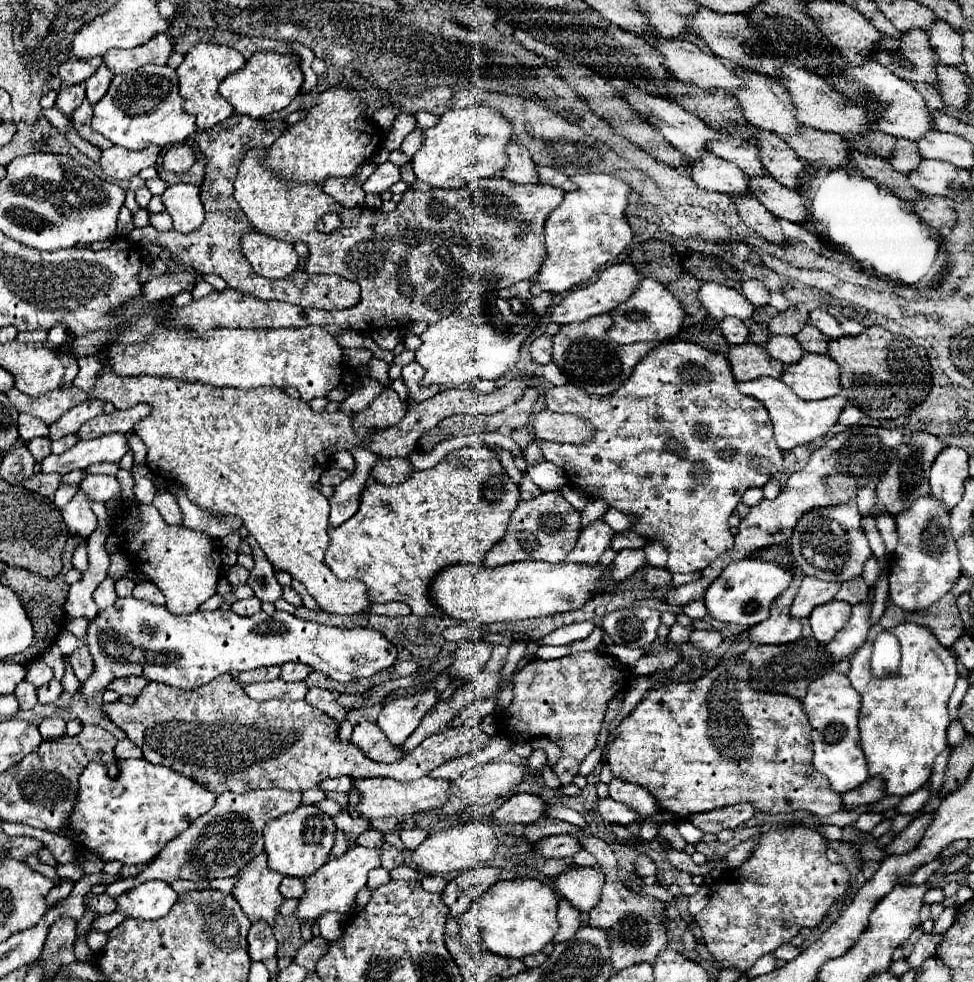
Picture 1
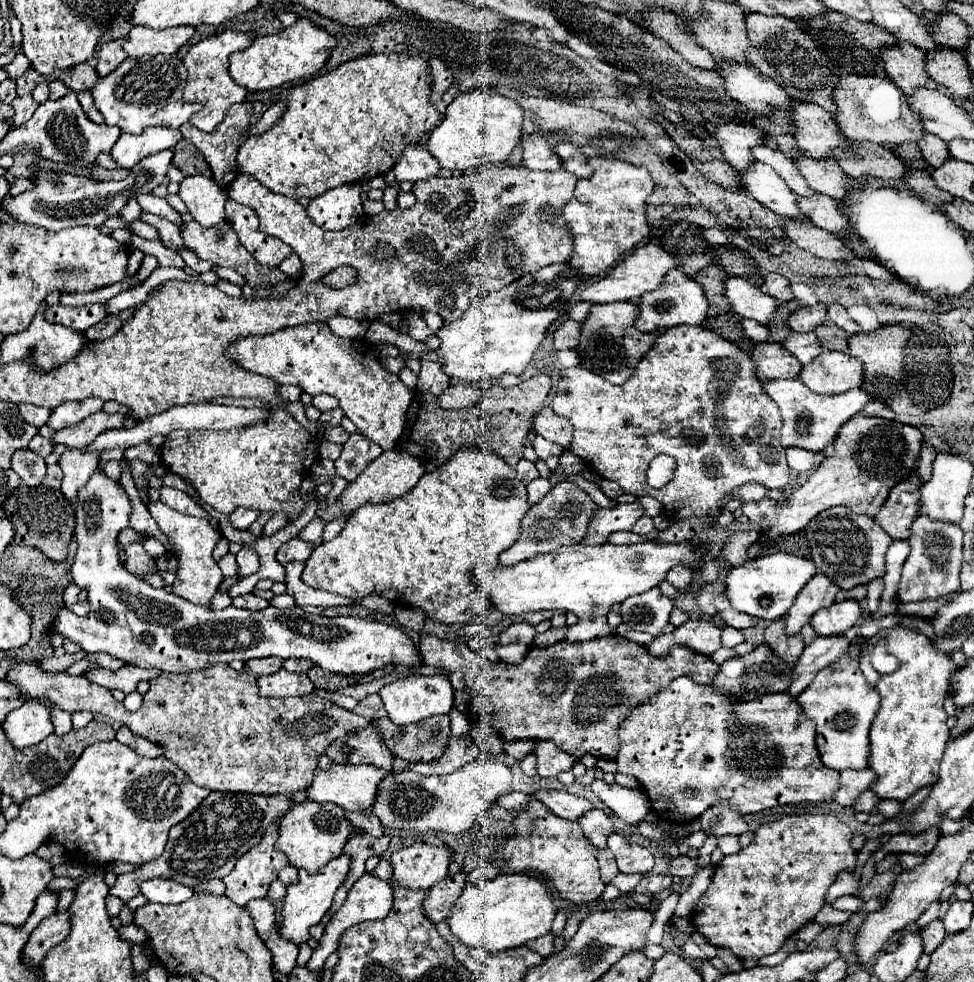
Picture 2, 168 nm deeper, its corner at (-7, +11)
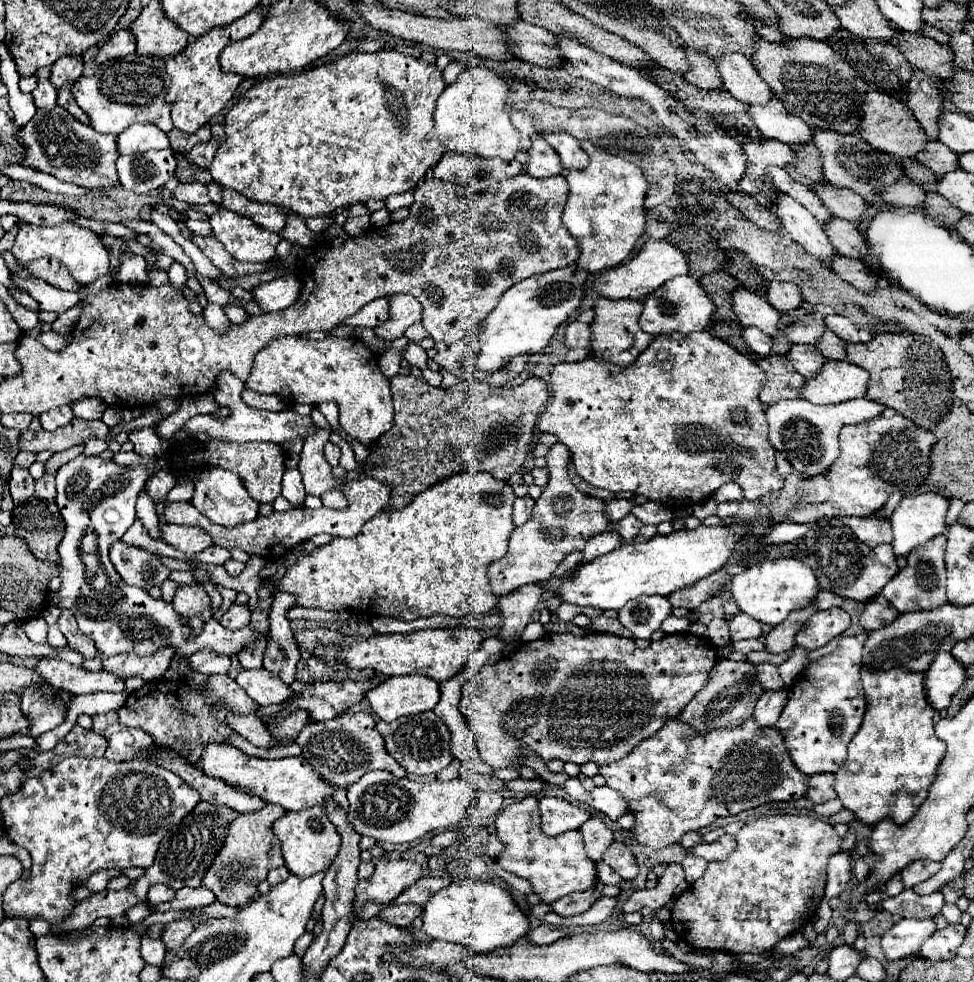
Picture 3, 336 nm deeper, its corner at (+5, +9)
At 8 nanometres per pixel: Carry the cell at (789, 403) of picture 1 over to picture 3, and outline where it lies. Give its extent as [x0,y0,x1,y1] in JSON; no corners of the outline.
[765,398,885,476]

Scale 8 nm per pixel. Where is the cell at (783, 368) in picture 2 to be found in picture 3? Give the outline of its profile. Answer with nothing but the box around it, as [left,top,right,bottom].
[757,354,805,404]

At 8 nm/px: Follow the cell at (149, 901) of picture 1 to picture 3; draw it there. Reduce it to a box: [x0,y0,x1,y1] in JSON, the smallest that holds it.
[147,884,175,904]

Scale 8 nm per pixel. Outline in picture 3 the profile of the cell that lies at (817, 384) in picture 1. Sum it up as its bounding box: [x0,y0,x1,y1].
[801,360,869,404]

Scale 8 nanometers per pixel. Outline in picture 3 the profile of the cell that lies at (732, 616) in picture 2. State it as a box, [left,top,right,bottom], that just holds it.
[727,612,763,640]

